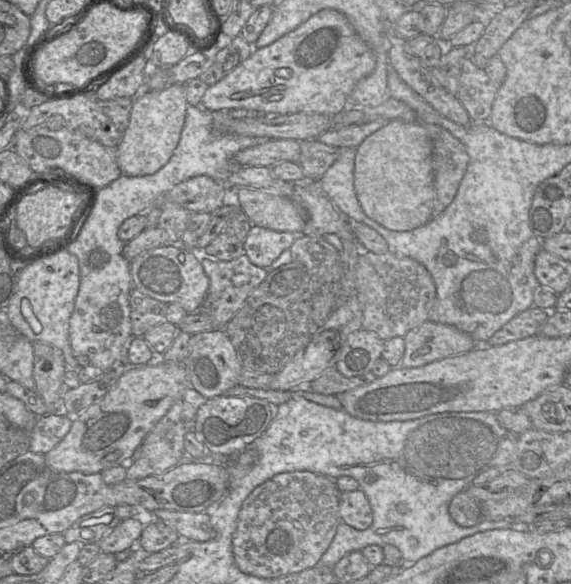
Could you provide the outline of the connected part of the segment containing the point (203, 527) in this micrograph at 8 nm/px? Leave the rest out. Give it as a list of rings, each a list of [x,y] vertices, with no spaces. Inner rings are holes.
[[[158,509],[153,512],[165,525],[176,530],[181,540],[206,542],[216,536],[209,511],[192,513]]]

